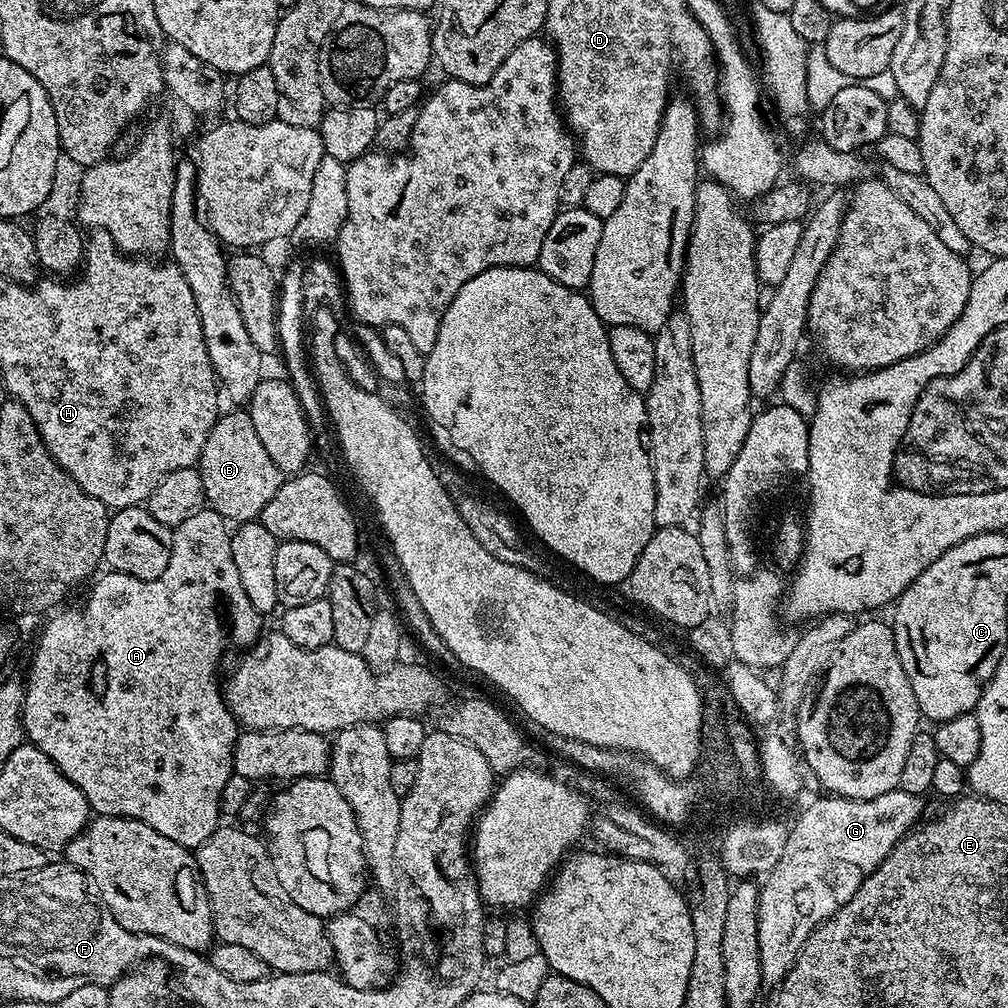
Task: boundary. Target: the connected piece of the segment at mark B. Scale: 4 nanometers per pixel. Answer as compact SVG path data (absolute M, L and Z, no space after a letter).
M225 411L210 430L198 467L207 507L225 521L247 522L257 519L266 502L274 498L282 483L282 473L274 458L266 454L266 446L262 446L247 411L232 411L236 412Z

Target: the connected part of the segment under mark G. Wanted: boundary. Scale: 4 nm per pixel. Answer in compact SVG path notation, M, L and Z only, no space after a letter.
M899 788L878 798L869 800L851 800L845 796L822 794L812 800L800 812L796 821L791 821L786 838L786 847L782 849L782 858L763 877L764 885L759 885L760 906L758 908L758 944L762 962L762 985L765 989L779 989L790 974L790 970L800 957L804 943L819 924L824 924L840 912L850 898L862 886L862 882L873 872L896 845L921 823L924 812L924 800L921 797L904 792Z

